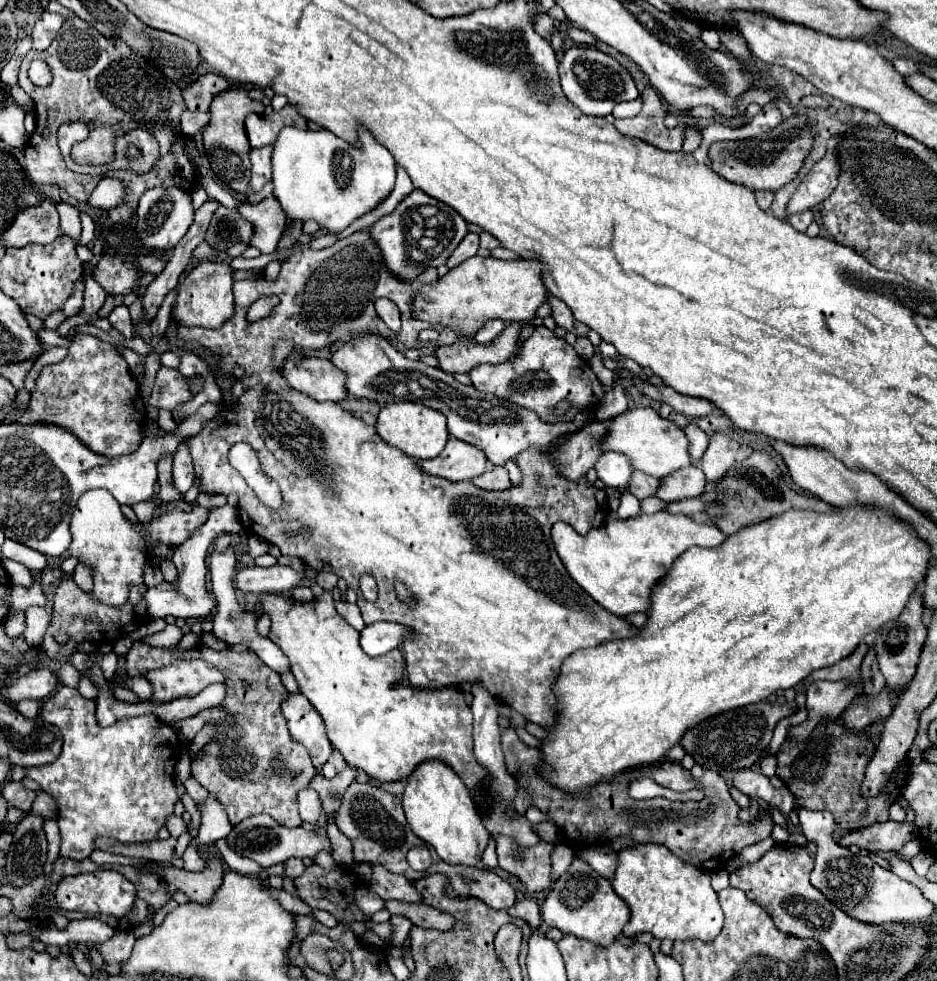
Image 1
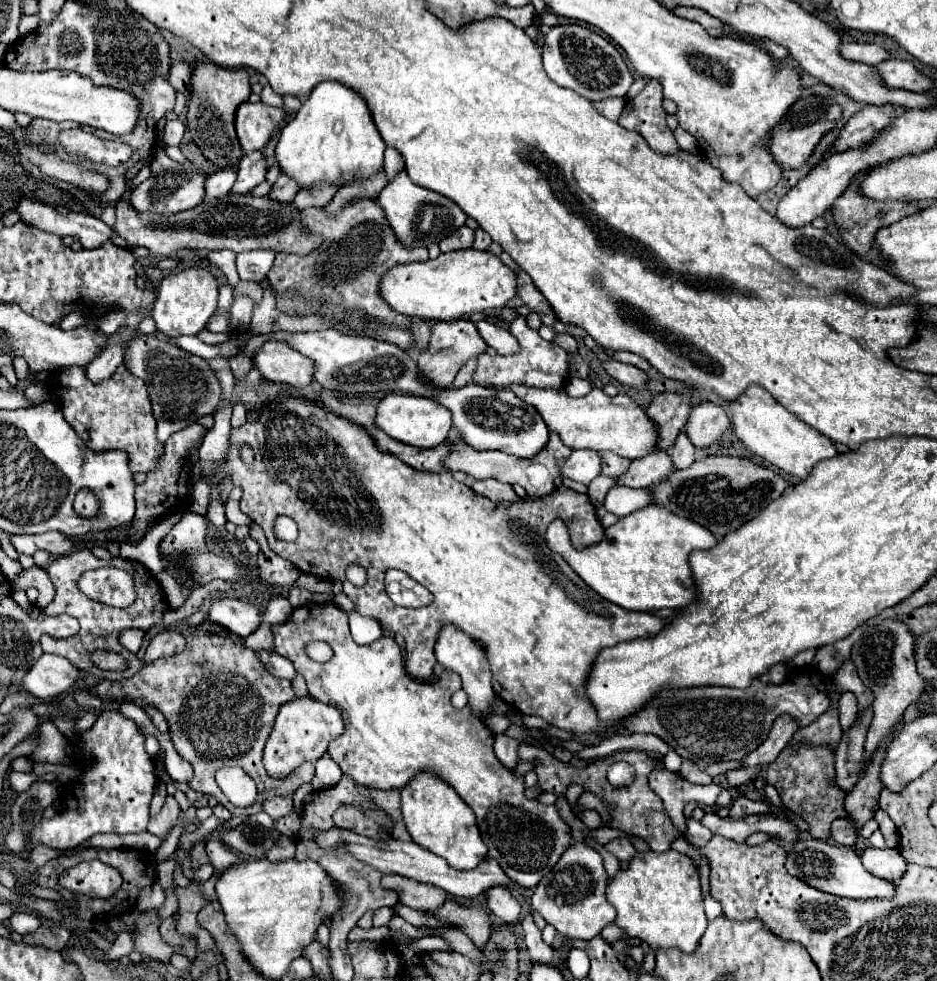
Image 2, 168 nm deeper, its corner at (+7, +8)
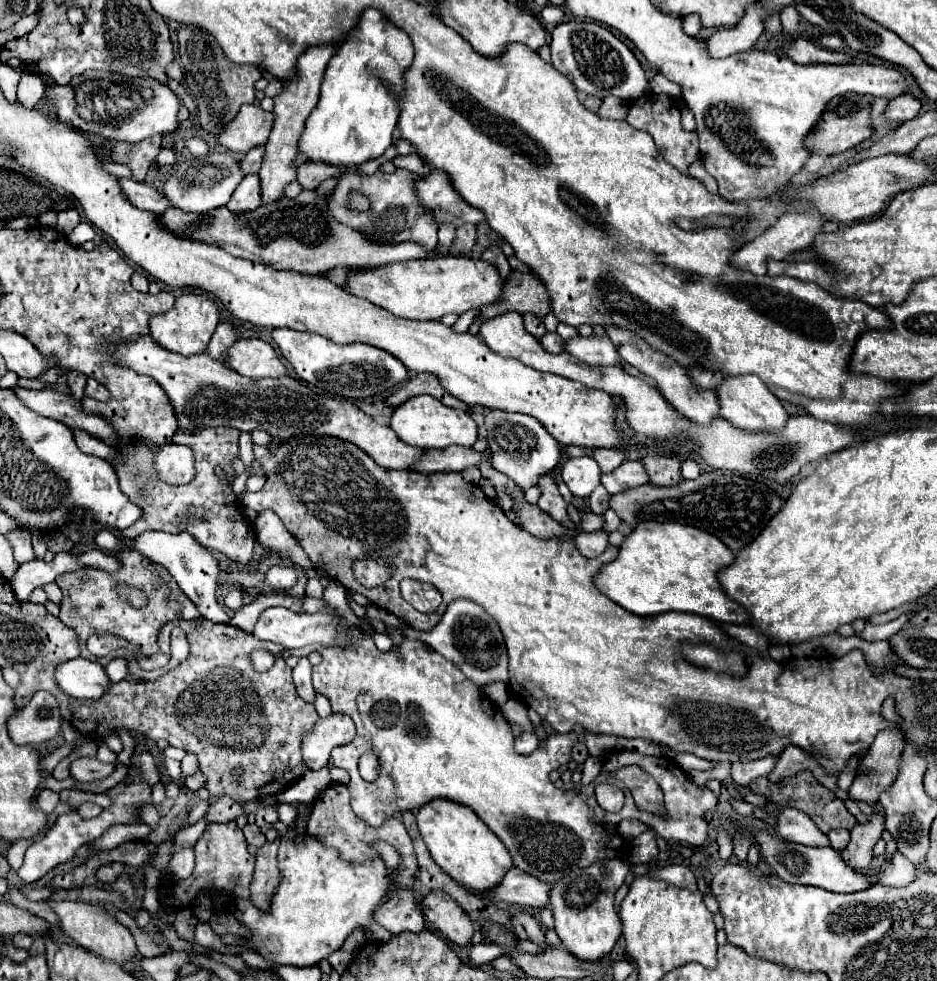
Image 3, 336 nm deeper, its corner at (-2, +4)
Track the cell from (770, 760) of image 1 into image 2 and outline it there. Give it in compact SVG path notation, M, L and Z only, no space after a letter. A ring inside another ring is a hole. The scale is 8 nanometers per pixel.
M734 769L734 771L726 771L726 781L730 787L736 787L736 785L744 785L744 783L750 783L752 775L756 775L760 769Z

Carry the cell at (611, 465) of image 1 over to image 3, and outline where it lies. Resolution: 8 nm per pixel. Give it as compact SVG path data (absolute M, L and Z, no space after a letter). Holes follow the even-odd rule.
M593 457L567 459L561 469L561 477L575 497L585 499L601 483L601 467L595 463Z

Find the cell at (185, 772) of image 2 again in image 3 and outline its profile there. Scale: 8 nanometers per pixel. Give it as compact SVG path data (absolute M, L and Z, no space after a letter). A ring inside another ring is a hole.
M187 753L187 755L183 757L183 761L181 761L181 771L183 771L183 775L185 775L185 777L195 775L195 773L199 771L199 761L195 759L195 755L193 755L193 753Z

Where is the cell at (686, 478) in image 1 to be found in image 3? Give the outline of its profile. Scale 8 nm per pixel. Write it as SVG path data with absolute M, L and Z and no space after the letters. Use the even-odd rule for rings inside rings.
M625 461L615 471L603 473L601 483L611 495L615 495L615 493L623 493L631 487L639 487L643 483L649 483L649 475L647 475L641 461Z

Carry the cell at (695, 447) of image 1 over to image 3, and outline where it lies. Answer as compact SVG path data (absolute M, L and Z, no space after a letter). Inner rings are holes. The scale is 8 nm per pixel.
M685 459L685 461L683 461L683 465L681 465L681 475L683 475L685 479L697 479L699 473L701 473L701 467L699 467L697 461L693 461L693 459Z

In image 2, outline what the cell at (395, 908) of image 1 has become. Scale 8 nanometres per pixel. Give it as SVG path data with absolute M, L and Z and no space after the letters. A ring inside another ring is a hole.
M452 895L436 913L428 913L428 915L434 915L436 919L442 919L446 923L460 927L478 949L482 949L492 935L490 915L482 907L470 907L470 905L458 903L456 897Z

